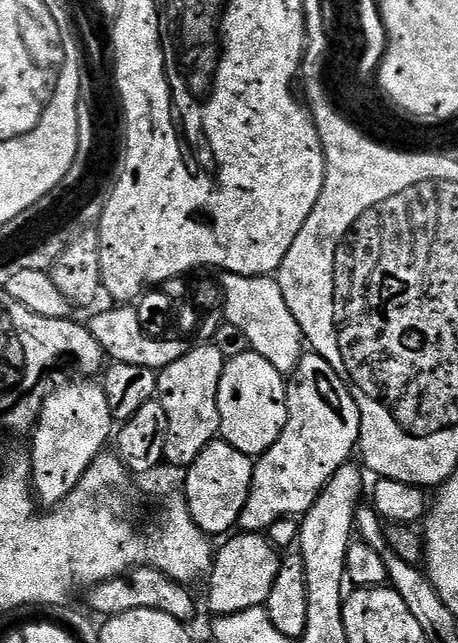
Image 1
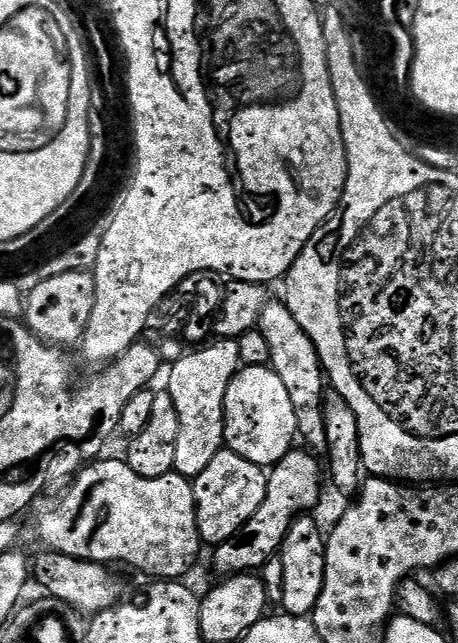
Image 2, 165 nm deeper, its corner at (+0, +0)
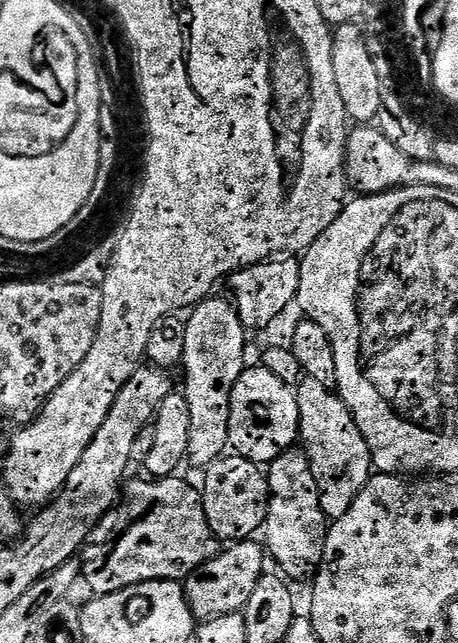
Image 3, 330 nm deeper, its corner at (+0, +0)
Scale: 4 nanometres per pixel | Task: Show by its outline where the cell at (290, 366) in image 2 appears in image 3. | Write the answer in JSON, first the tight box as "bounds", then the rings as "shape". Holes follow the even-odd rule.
{"bounds":[295,378,373,521],"shape":[[[305,378],[300,381],[295,394],[300,415],[299,443],[308,456],[310,470],[314,470],[322,510],[329,521],[334,521],[350,510],[354,498],[358,498],[369,476],[373,475],[372,455],[354,422],[352,411],[335,391],[322,386],[322,382]]]}

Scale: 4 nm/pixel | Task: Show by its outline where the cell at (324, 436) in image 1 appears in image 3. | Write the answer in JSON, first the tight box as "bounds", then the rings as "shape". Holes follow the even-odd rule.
{"bounds":[183,539,266,622],"shape":[[[250,539],[229,543],[217,552],[215,558],[197,568],[183,581],[184,597],[188,599],[197,621],[203,622],[210,618],[220,618],[222,614],[243,612],[246,602],[250,602],[250,594],[254,594],[254,586],[258,586],[258,578],[266,574],[264,560],[266,561],[265,545]]]}

